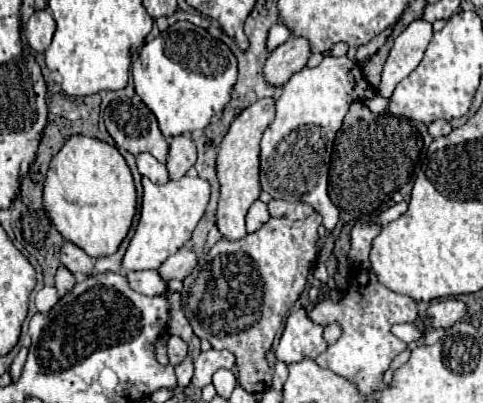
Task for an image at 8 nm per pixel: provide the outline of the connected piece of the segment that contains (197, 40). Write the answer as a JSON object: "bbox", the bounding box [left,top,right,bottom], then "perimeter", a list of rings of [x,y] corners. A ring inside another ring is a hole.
{"bbox":[131,21,237,137],"perimeter":[[[179,21],[143,45],[131,73],[135,79],[135,93],[155,113],[161,133],[165,137],[175,137],[205,129],[213,113],[223,111],[237,79],[237,59],[223,41],[211,37],[205,29],[189,21]],[[141,63],[147,75],[139,73]]]}

